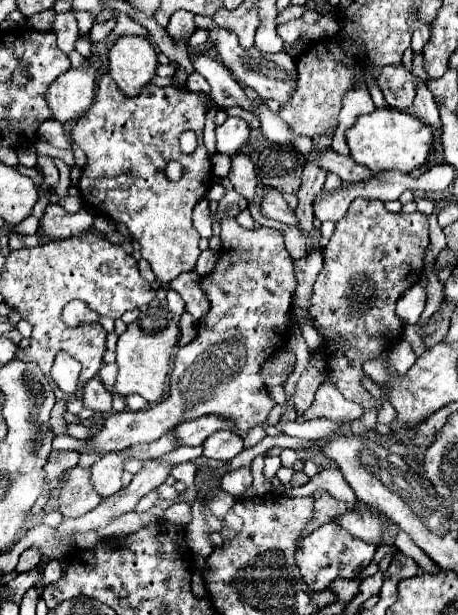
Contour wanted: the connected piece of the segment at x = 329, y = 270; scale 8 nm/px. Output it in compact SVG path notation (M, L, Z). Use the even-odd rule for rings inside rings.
M357 198L353 202L353 206L349 206L347 214L335 224L335 232L333 232L329 244L323 248L325 266L323 266L321 274L317 276L317 282L313 288L313 300L311 300L313 302L313 308L311 308L313 316L317 318L317 322L321 326L325 326L327 330L333 332L335 340L329 344L323 344L319 350L319 356L315 356L307 364L307 372L297 382L297 386L299 386L299 408L295 406L295 410L305 412L311 406L319 384L325 380L333 382L347 400L357 402L363 410L371 410L371 408L379 410L381 408L379 400L373 398L361 386L361 378L365 376L361 370L361 364L367 358L381 354L393 342L401 340L403 322L395 316L395 302L399 300L399 296L407 288L411 288L413 284L419 282L421 268L423 268L421 266L423 264L423 252L427 246L429 246L429 226L427 226L425 214L421 214L421 212L393 214L393 212L385 210L383 202L365 200L365 198Z

